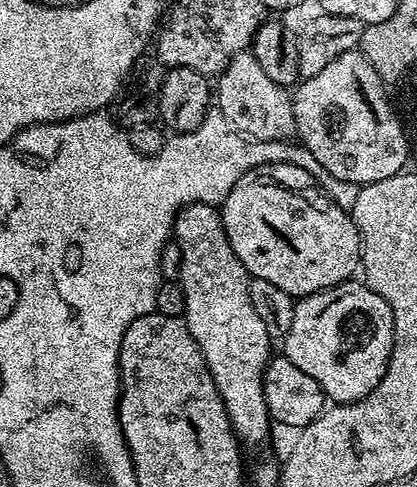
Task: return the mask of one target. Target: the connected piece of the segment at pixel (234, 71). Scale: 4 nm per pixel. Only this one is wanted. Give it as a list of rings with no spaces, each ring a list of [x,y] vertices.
[[[251,50],[238,53],[226,65],[226,69],[220,72],[214,83],[214,103],[222,113],[222,117],[226,117],[226,121],[231,127],[235,131],[239,131],[241,135],[247,135],[250,139],[288,141],[296,135],[292,95],[289,88],[270,81],[270,77],[263,71],[262,65],[258,65],[258,61],[253,57]]]

